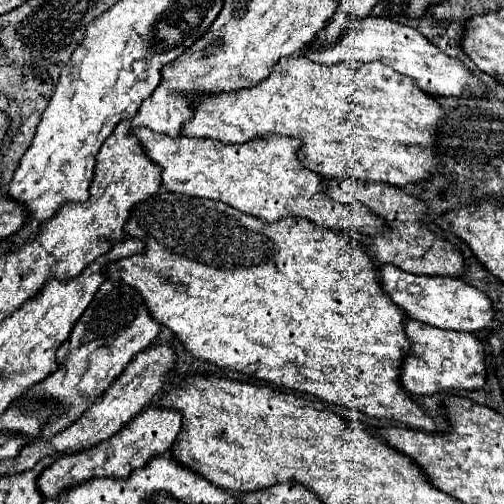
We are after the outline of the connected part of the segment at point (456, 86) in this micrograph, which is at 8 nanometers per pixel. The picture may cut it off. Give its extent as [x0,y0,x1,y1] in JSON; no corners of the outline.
[301,16,487,96]

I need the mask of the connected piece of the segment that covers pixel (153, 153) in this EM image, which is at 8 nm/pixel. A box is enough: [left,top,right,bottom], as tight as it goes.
[133,128,383,234]

